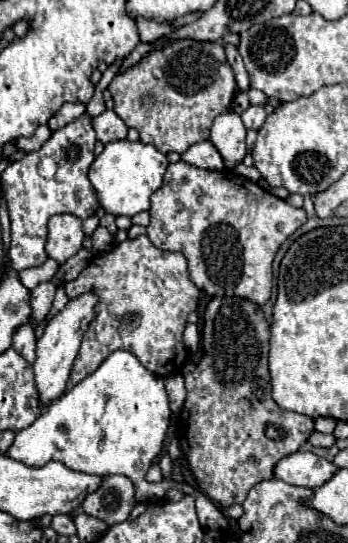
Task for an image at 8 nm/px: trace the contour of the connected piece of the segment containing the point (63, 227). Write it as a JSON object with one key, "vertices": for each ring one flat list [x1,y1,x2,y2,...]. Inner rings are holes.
{"vertices":[[52,215,48,221,46,255,58,265,64,265,82,249,82,221,74,215]]}

